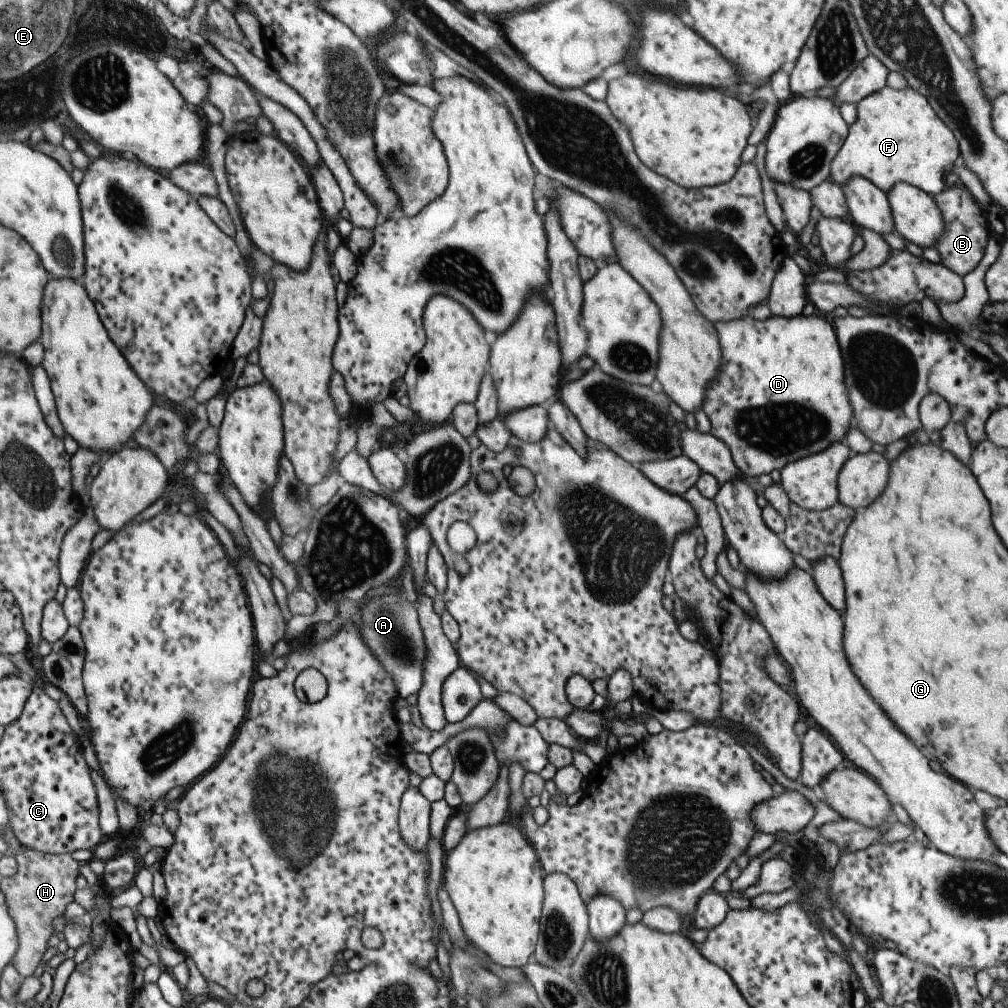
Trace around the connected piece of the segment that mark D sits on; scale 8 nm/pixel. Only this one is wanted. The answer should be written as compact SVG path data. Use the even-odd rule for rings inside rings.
M750 312L745 314L743 318L727 322L717 322L715 324L717 330L717 340L721 344L721 354L723 354L723 368L719 372L717 378L713 378L707 390L705 390L705 400L701 404L703 414L709 420L709 434L720 440L727 446L733 464L737 466L737 470L743 472L745 476L756 478L761 474L769 474L771 470L781 470L782 466L789 462L795 462L799 458L805 458L809 454L817 454L821 450L825 450L827 446L831 446L833 442L837 442L839 438L843 438L849 430L849 420L851 420L851 404L847 398L847 390L843 384L843 360L841 360L841 351L837 346L837 338L833 332L832 324L829 318L822 315L813 315L808 317L795 316L795 318L777 318L777 316L769 316L763 322L755 322Z

